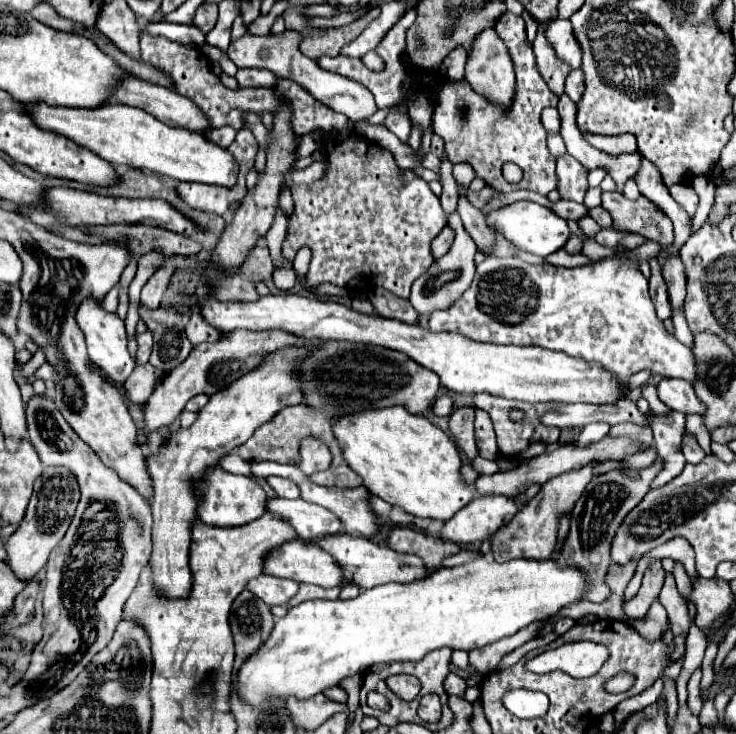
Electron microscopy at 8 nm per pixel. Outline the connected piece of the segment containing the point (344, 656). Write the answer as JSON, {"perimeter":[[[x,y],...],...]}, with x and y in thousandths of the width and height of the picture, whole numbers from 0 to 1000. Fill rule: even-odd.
{"perimeter":[[[649,759],[622,772],[598,772],[584,786],[571,792],[524,794],[497,805],[492,802],[489,811],[476,819],[413,819],[375,846],[364,873],[329,906],[323,922],[323,944],[342,960],[351,960],[370,947],[383,952],[418,952],[508,903],[571,901],[579,890],[598,881],[630,887],[658,881],[698,865],[723,846],[750,841],[764,827],[788,819],[796,797],[793,789],[796,783],[788,775],[761,772],[750,762],[698,762],[690,767],[674,767],[668,762]]]}

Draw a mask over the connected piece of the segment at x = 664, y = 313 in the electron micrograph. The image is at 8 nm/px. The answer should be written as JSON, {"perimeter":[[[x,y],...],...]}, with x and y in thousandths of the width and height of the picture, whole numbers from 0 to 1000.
{"perimeter":[[[894,353],[880,356],[883,358],[883,405],[889,410],[891,418],[891,429],[902,437],[913,432],[913,421],[910,421],[910,407],[905,399],[905,386],[899,383],[899,366]]]}

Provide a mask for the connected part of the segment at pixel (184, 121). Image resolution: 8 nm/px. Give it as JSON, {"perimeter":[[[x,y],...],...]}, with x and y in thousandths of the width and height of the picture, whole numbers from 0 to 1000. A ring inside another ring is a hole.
{"perimeter":[[[177,102],[177,105],[171,105],[166,110],[166,116],[155,127],[155,132],[158,132],[158,140],[190,146],[190,149],[207,154],[220,168],[226,168],[231,173],[239,173],[239,176],[255,176],[255,178],[264,178],[264,181],[280,181],[280,178],[288,176],[285,162],[255,132],[250,132],[250,129],[234,124],[234,121],[226,121],[226,119],[217,119],[217,116],[207,116],[207,113],[190,108],[190,105],[182,105],[182,102]]]}

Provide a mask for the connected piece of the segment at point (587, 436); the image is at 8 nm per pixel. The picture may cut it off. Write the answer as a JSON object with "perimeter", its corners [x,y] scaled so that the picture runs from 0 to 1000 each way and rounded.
{"perimeter":[[[802,576],[785,593],[785,606],[796,606],[802,601],[813,601],[813,598],[823,595],[826,587],[829,587],[829,579],[823,579],[823,576]]]}

